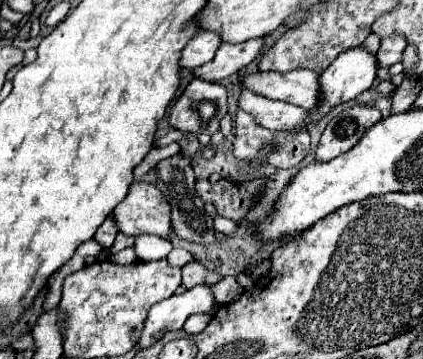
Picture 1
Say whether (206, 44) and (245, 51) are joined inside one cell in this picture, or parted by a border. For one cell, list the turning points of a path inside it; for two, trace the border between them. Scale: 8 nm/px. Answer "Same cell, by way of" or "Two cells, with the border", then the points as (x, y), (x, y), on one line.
Two cells, with the border (194, 70), (213, 60), (216, 50), (223, 43)

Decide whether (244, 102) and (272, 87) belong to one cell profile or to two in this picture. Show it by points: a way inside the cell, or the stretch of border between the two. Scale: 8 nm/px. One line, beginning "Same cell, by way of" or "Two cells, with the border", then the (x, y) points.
Two cells, with the border (243, 89), (270, 100), (288, 102), (289, 105), (299, 106), (308, 111)

